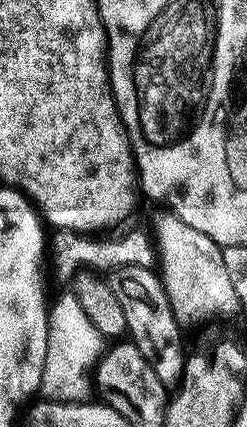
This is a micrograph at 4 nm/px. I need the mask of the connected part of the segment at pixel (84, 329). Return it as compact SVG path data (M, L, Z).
M72 292L59 295L48 312L47 356L43 360L40 393L50 402L84 402L95 390L95 371L102 361L107 338L83 312L83 304Z

